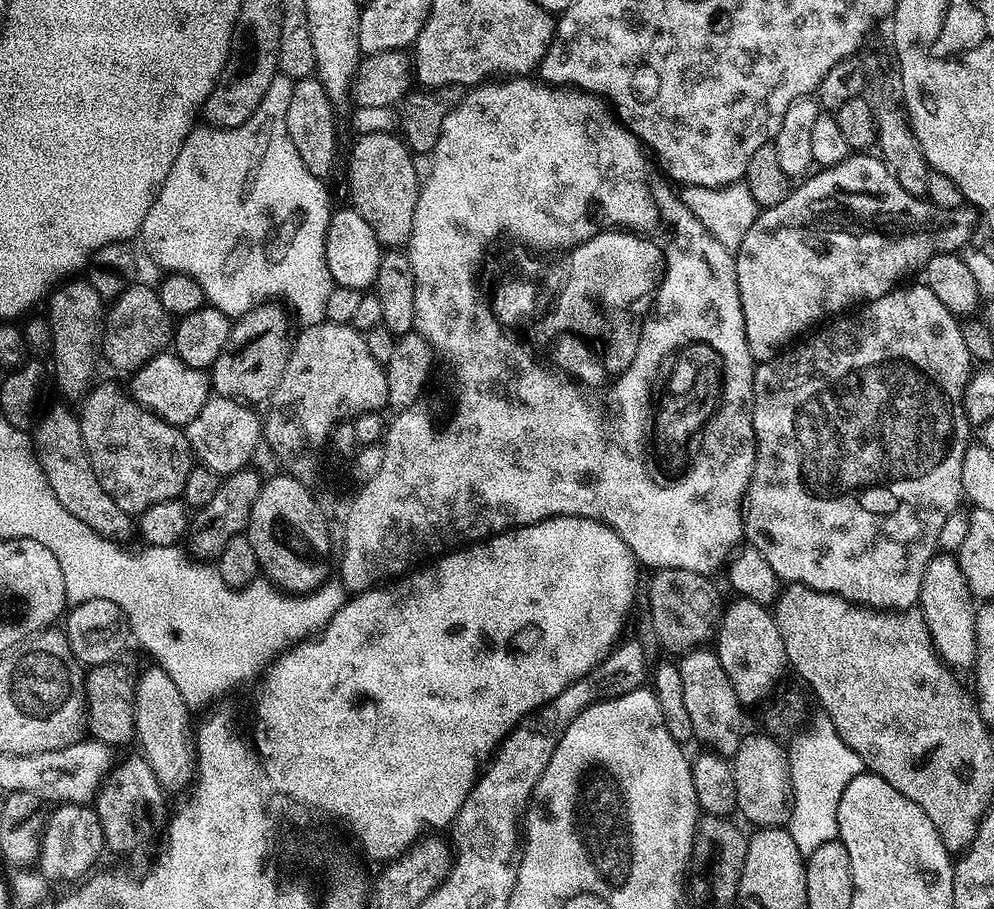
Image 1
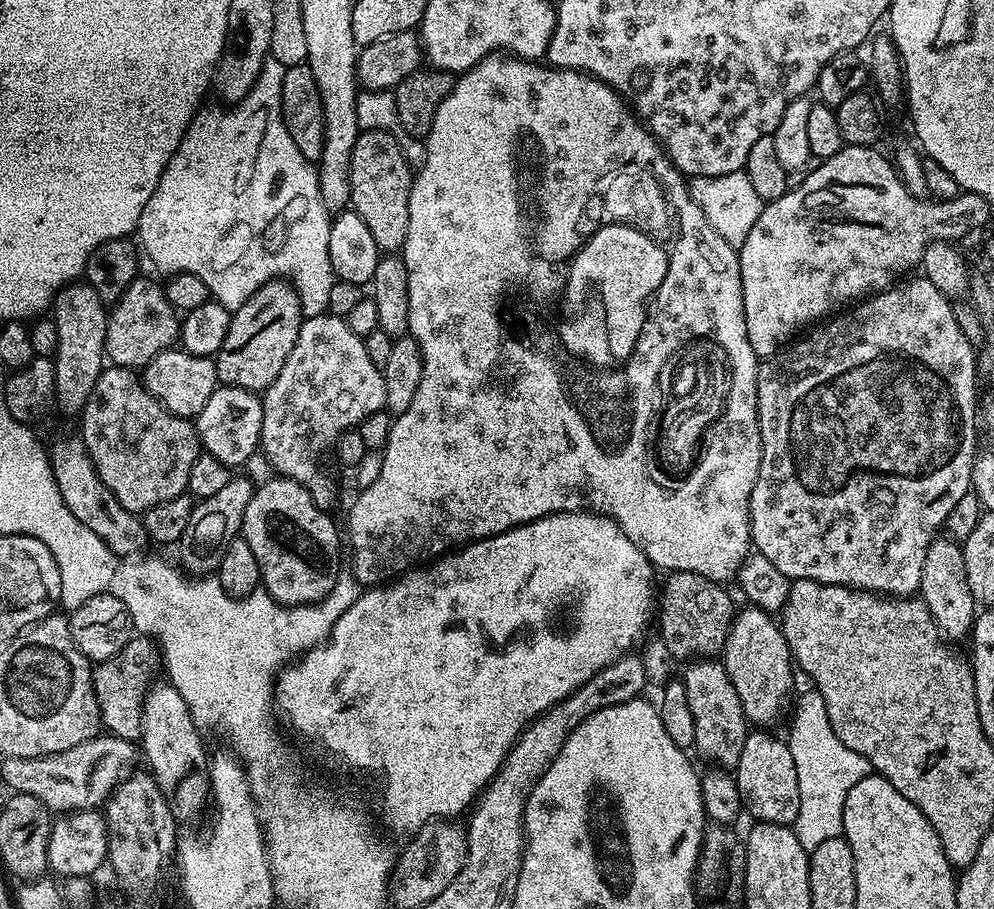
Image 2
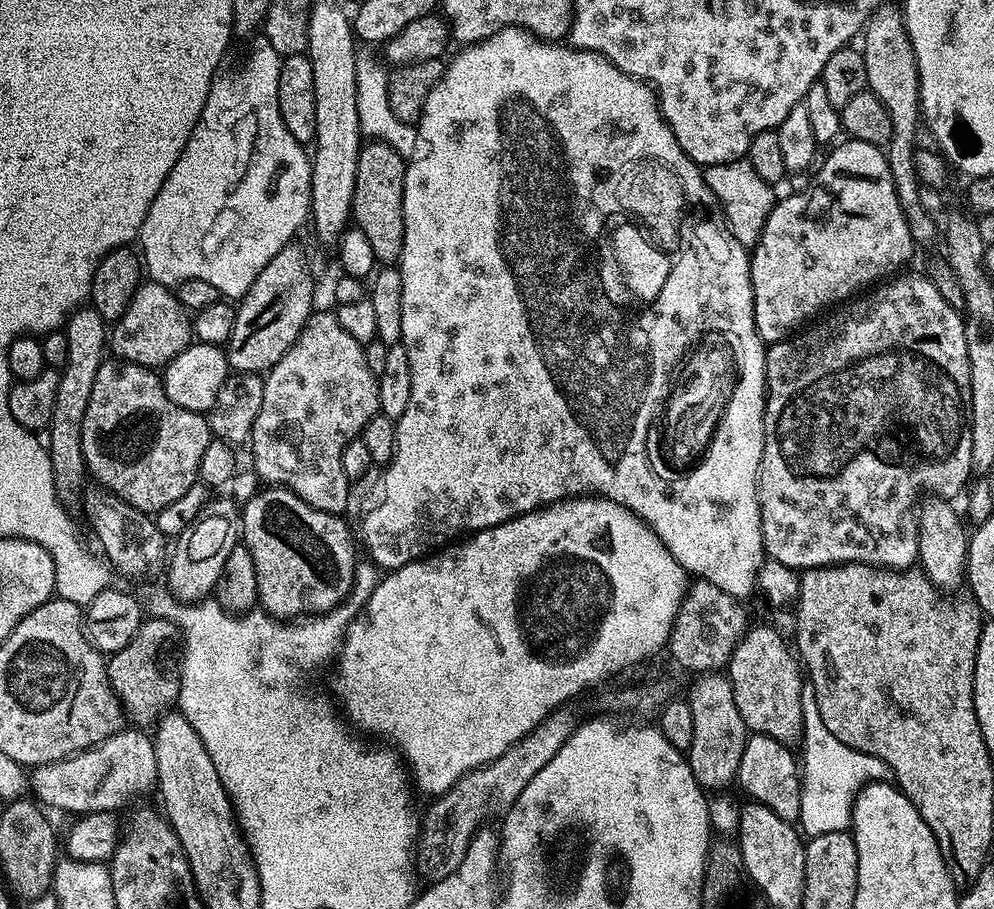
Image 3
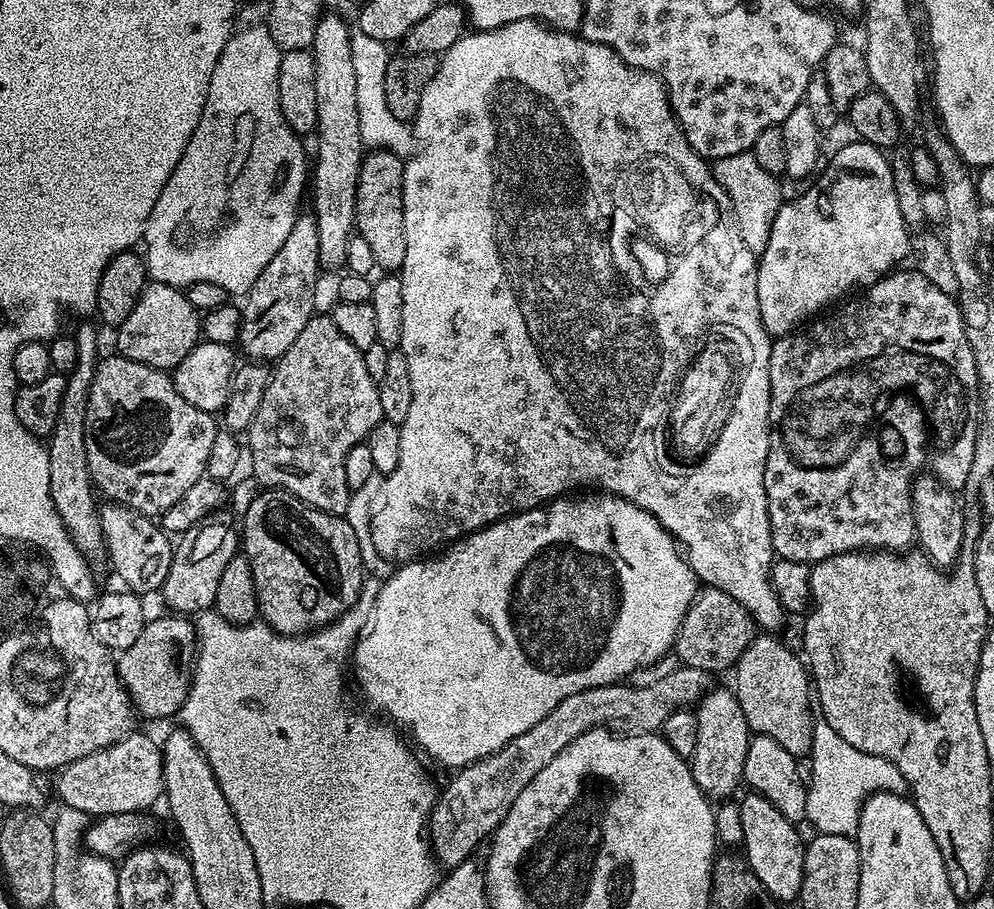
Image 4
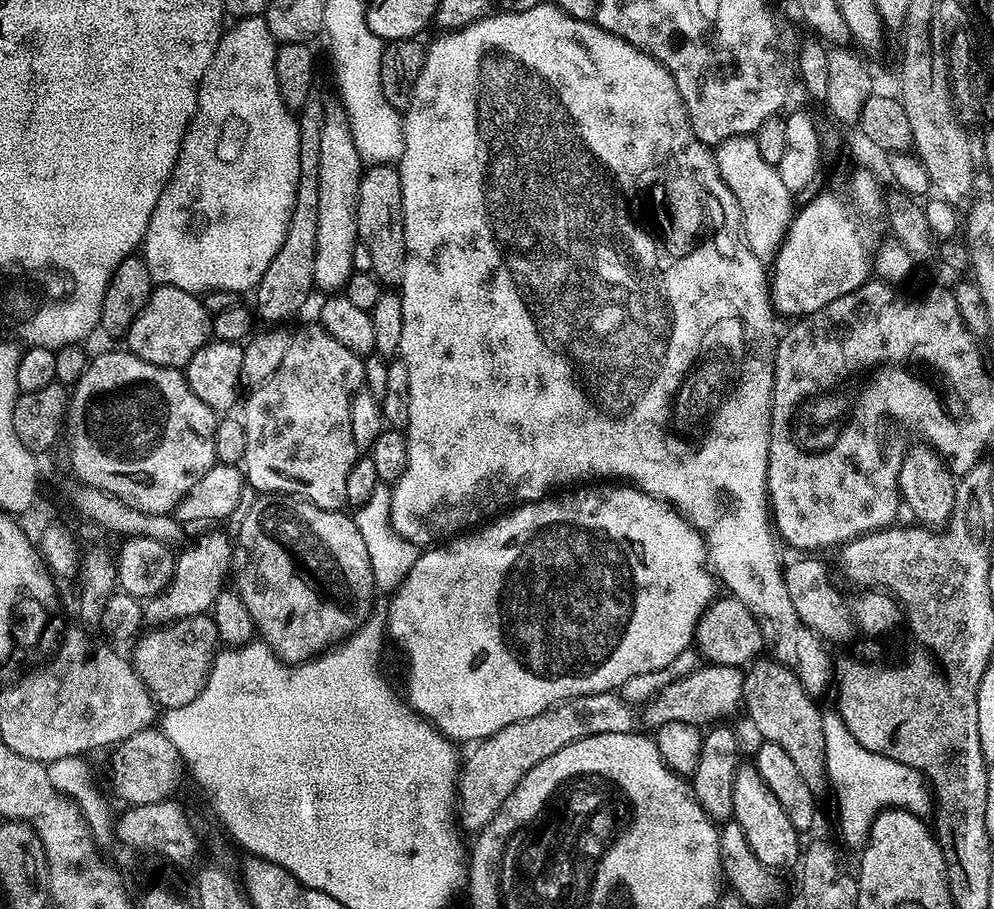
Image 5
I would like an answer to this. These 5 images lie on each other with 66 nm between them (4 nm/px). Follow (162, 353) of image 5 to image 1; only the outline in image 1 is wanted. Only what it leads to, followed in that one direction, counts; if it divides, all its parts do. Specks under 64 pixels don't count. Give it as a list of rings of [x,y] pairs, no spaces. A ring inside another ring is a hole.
[[[133,283],[125,288],[118,299],[111,301],[104,317],[104,339],[102,356],[116,368],[127,374],[135,373],[137,368],[149,364],[153,358],[161,355],[164,348],[173,343],[174,320],[162,306],[156,288],[147,288],[144,284]]]

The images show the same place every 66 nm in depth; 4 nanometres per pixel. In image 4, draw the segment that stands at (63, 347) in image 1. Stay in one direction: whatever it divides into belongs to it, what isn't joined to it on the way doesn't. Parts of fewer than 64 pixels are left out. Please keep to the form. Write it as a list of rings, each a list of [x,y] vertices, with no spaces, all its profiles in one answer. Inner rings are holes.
[[[81,323],[80,329],[74,332],[78,350],[78,362],[72,372],[67,373],[62,406],[58,406],[58,422],[54,422],[54,430],[47,437],[46,447],[50,458],[50,498],[78,550],[93,569],[100,570],[108,564],[108,547],[102,534],[102,524],[98,513],[98,500],[92,497],[94,485],[88,473],[86,462],[86,402],[90,394],[90,386],[98,363],[96,351],[100,348],[100,336],[92,324]]]

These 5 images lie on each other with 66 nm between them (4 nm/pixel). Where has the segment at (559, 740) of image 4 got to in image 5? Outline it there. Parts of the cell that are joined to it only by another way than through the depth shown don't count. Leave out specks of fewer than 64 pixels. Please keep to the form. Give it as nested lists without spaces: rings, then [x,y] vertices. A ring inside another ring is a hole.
[[[705,663],[697,666],[693,672],[670,682],[662,690],[658,690],[646,701],[643,701],[640,716],[648,730],[666,726],[666,722],[690,722],[697,726],[709,725],[717,718],[728,715],[739,709],[744,695],[744,672],[734,666]],[[619,691],[582,694],[542,710],[542,714],[534,714],[534,718],[514,722],[479,741],[473,747],[476,749],[465,760],[463,757],[462,767],[458,772],[458,803],[454,812],[458,817],[459,827],[464,827],[471,834],[479,834],[492,821],[494,814],[498,814],[502,802],[510,798],[524,775],[534,770],[534,766],[538,766],[542,758],[558,754],[562,746],[570,746],[570,742],[578,742],[594,734],[626,734],[637,731],[636,712],[631,707],[635,708]]]

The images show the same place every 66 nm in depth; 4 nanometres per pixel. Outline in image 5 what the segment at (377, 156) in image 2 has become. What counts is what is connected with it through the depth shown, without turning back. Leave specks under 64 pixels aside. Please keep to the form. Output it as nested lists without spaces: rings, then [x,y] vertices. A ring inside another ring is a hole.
[[[374,164],[363,169],[358,186],[356,234],[359,243],[364,244],[366,250],[370,250],[372,275],[381,285],[399,285],[406,266],[406,234],[399,167],[392,164]]]

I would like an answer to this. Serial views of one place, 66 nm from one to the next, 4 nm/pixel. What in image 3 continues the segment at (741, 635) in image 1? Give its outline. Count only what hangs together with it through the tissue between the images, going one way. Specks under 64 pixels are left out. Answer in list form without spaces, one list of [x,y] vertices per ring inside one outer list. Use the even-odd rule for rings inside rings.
[[[749,627],[728,660],[726,675],[734,690],[734,706],[738,706],[738,714],[742,714],[742,722],[748,727],[749,733],[769,736],[789,746],[799,745],[800,735],[804,733],[802,690],[806,687],[806,680],[789,641],[787,644],[772,628]]]

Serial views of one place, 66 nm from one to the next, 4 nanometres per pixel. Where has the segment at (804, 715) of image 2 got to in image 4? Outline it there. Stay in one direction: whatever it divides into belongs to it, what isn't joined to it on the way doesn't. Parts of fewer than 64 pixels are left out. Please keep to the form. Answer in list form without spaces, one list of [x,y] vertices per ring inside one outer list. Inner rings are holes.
[[[822,718],[812,721],[812,780],[810,776],[810,787],[806,798],[806,820],[816,827],[819,834],[842,834],[843,836],[855,837],[860,825],[860,811],[865,800],[875,792],[899,792],[905,791],[906,785],[898,766],[881,756],[866,754],[862,750],[854,750],[846,738],[838,738],[838,734]]]

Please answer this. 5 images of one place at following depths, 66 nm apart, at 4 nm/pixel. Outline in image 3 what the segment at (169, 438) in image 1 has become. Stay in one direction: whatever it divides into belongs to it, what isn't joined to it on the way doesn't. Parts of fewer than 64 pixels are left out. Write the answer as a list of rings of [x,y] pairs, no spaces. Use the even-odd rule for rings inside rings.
[[[106,360],[100,364],[98,374],[94,378],[94,390],[90,390],[90,398],[86,406],[86,418],[82,418],[82,454],[84,462],[89,473],[97,476],[99,483],[108,491],[112,492],[118,498],[122,498],[124,503],[134,506],[140,512],[155,514],[161,512],[170,502],[175,502],[177,498],[182,498],[190,486],[197,483],[200,474],[200,463],[202,462],[202,453],[206,446],[214,439],[212,428],[208,424],[208,417],[203,412],[191,412],[166,398],[166,392],[161,377],[153,369],[140,367],[137,364],[127,362],[117,362]]]

